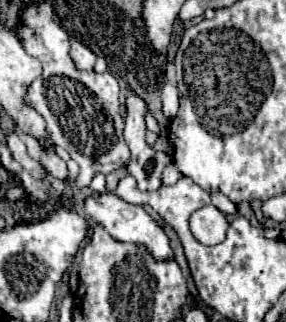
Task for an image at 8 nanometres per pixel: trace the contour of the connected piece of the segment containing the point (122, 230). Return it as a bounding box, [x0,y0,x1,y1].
[84,193,174,261]

